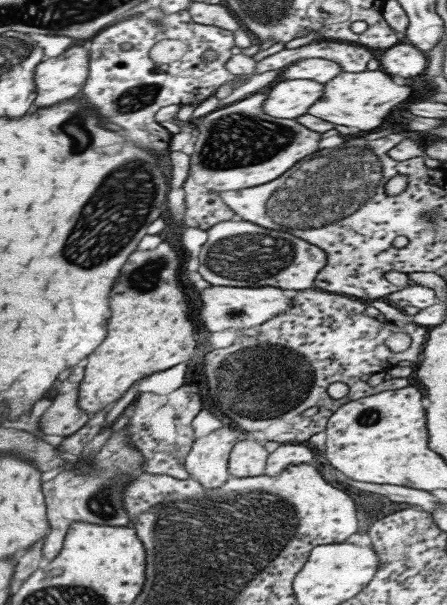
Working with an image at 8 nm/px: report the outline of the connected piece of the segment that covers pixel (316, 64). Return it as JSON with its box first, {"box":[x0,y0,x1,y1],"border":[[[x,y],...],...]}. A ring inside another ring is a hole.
{"box":[278,58,342,84],"border":[[[305,58],[297,60],[282,68],[282,73],[278,75],[280,80],[294,80],[294,78],[302,78],[302,80],[314,80],[320,84],[327,83],[340,73],[342,68],[332,62],[332,60],[324,60],[324,58]]]}

